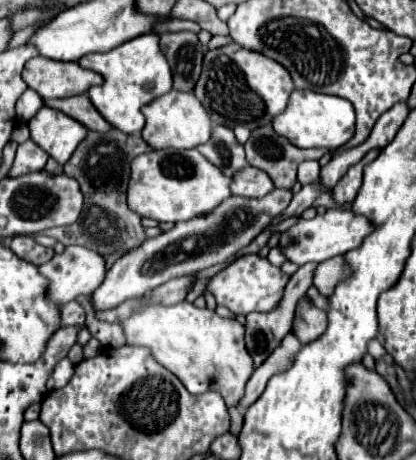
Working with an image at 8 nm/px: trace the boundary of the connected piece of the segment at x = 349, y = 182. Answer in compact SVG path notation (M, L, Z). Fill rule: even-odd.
M372 149L368 151L356 165L350 165L346 175L336 183L334 191L332 191L332 197L334 201L338 203L346 203L346 201L354 201L360 185L362 185L362 171L364 171L364 165L368 165L370 161L374 161L378 157L380 149Z

